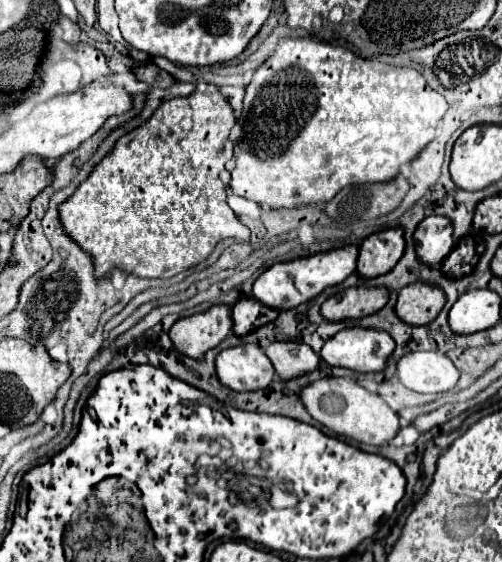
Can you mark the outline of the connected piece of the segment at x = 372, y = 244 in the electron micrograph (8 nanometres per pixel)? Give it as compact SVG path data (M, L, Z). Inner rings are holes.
M392 227L370 235L360 245L358 273L362 277L378 277L388 273L404 253L404 229Z

